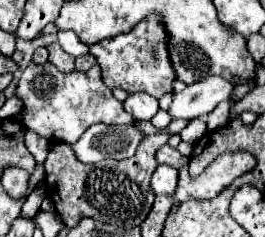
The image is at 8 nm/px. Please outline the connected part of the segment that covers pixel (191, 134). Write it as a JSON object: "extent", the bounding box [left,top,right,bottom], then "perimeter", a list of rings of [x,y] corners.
{"extent":[180,120,207,144],"perimeter":[[[192,120],[192,122],[188,122],[188,126],[180,132],[180,138],[184,141],[192,141],[192,143],[195,144],[204,134],[207,134],[207,125],[204,124],[204,120]]]}

